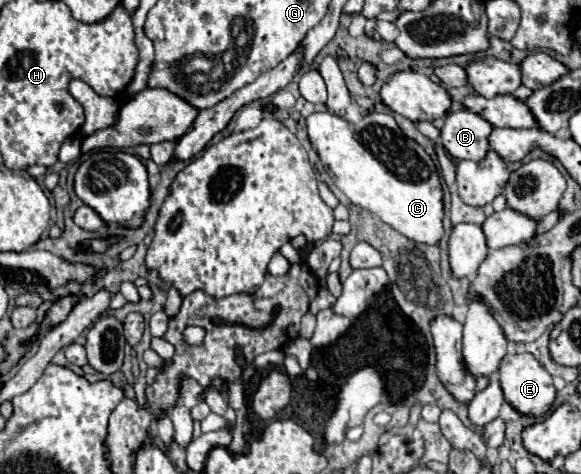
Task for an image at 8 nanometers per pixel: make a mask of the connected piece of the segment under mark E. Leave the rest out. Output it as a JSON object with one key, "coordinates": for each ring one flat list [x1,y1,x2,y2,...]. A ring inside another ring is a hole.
{"coordinates":[[528,352,526,354,514,354,514,356,506,354,502,358,502,362,500,362,500,386,504,392,504,400,508,404,512,404,520,414,530,414,536,418,546,414,548,408,552,406,554,398,556,398,556,388,552,384,552,376]]}

